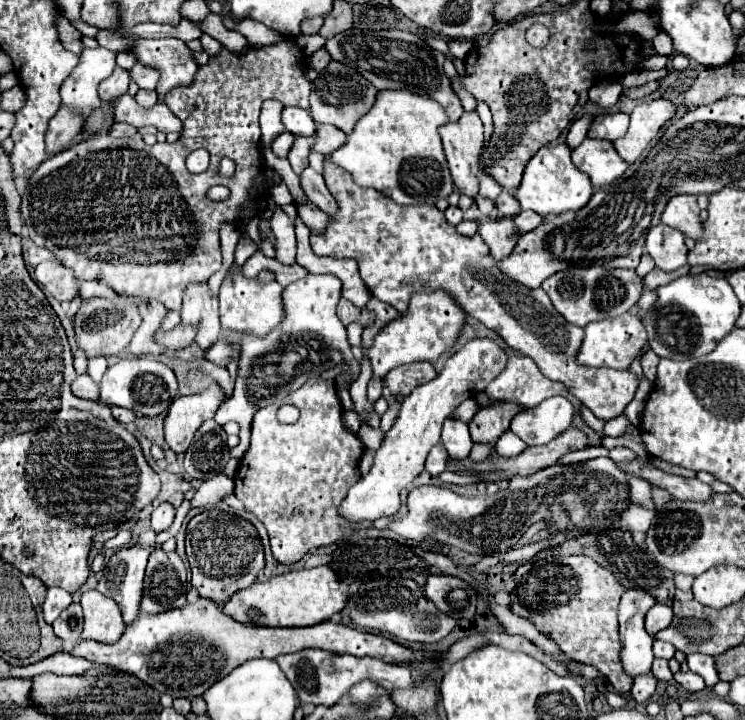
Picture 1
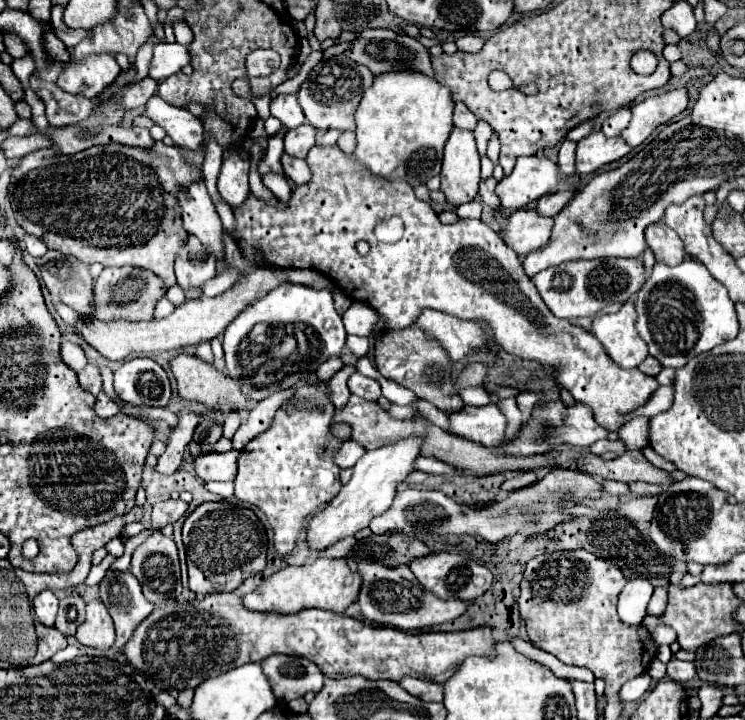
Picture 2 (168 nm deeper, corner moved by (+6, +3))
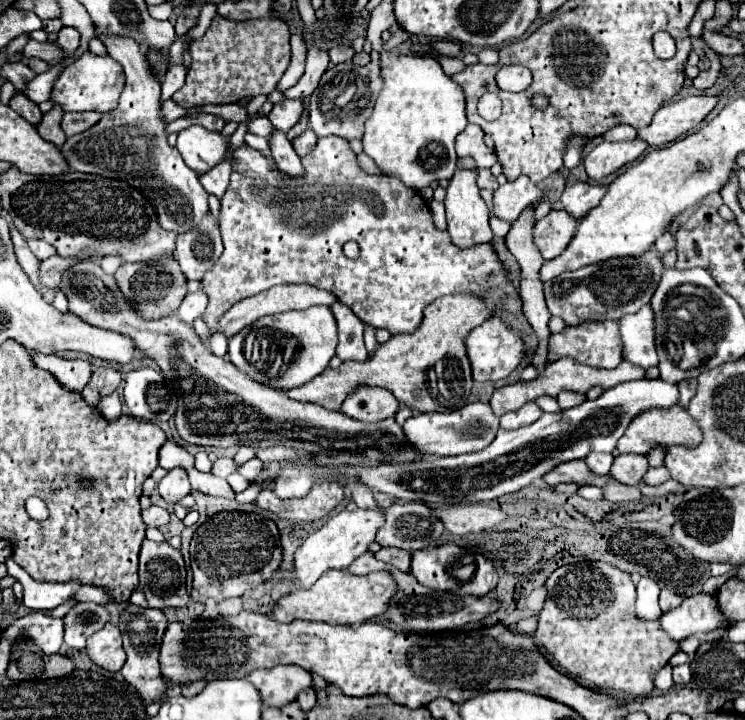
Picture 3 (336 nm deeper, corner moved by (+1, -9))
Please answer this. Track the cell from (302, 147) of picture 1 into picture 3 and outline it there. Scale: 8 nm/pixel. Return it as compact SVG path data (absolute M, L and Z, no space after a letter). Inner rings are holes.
M307 128L307 132L299 134L299 136L293 140L293 148L295 148L295 152L297 152L301 158L307 156L307 154L313 150L313 144L317 144L317 136L315 136L315 132L313 132L311 128Z

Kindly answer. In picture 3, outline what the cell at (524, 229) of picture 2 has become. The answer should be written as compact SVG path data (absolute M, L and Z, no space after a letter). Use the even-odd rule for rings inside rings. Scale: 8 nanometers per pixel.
M551 210L535 224L535 244L545 260L551 260L563 252L577 232L577 218L569 212Z

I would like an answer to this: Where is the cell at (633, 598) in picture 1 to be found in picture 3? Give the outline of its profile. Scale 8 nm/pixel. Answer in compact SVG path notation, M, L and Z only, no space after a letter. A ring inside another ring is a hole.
M641 578L637 584L637 616L641 620L659 620L661 608L657 604L659 586L651 578Z

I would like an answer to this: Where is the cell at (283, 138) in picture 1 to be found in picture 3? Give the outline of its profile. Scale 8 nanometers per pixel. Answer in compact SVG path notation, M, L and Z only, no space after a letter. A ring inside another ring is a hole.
M255 118L253 122L249 122L249 132L253 132L253 134L259 134L259 136L267 138L267 136L273 134L273 130L275 128L267 118Z

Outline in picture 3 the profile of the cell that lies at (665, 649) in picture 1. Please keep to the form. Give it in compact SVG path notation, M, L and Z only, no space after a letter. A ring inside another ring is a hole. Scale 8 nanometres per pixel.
M695 594L685 598L677 608L665 612L659 622L677 642L695 632L713 632L713 628L723 628L723 624L729 628L729 622L721 618L715 594Z

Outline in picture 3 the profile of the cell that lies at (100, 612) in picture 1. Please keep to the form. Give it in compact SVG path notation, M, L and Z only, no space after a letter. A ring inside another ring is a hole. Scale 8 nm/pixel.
M107 624L87 640L89 658L109 672L119 672L125 664L125 650L121 646L121 632L115 624Z

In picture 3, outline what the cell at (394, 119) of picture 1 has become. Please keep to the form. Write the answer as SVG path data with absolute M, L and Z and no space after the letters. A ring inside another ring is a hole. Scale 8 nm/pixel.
M379 48L383 90L365 124L363 148L387 176L401 178L409 188L421 190L433 182L449 180L457 168L455 138L467 126L465 94L449 78L437 58L393 54Z

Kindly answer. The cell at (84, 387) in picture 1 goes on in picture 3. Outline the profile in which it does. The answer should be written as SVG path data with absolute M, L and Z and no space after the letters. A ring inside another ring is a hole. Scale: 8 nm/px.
M101 366L101 368L93 370L93 376L91 376L89 384L83 388L81 396L85 398L85 402L89 406L97 406L103 396L107 396L107 394L117 390L121 380L123 380L123 372L119 368Z

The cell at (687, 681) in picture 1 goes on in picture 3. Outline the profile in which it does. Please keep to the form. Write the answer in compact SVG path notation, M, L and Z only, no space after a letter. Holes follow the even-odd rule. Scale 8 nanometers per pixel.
M687 664L675 666L675 668L673 668L673 680L675 680L675 684L679 684L679 686L689 684L689 680L691 680L691 668L689 668Z

